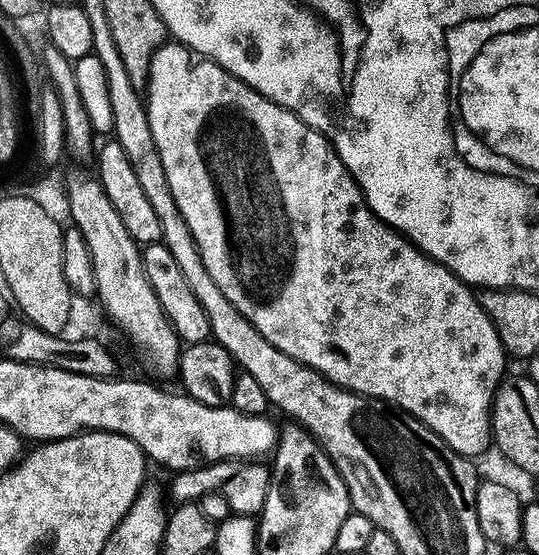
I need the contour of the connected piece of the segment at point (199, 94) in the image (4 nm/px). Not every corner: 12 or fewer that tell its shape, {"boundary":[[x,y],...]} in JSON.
{"boundary":[[191,47],[146,84],[230,305],[477,457],[506,352],[326,136]]}

